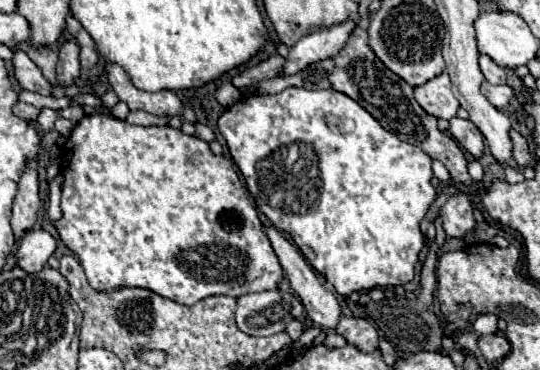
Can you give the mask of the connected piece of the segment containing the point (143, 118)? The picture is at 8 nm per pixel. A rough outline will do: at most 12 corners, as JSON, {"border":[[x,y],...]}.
{"border":[[143,110],[129,112],[125,120],[137,126],[163,126],[169,116],[153,116]]}

